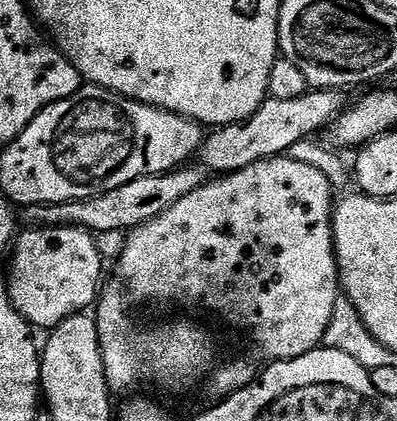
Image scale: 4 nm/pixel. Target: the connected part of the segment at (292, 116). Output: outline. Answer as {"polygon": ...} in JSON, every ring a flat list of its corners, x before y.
{"polygon":[[309,89,293,101,281,101,270,97,248,119,230,123,227,127,214,128,204,138,203,146,197,152,197,159,208,172,220,176,231,175,234,171,245,169,257,161,278,159,286,156,290,147,298,145,302,139,315,134,321,127,328,128,330,123,348,106,344,92,339,89]]}

